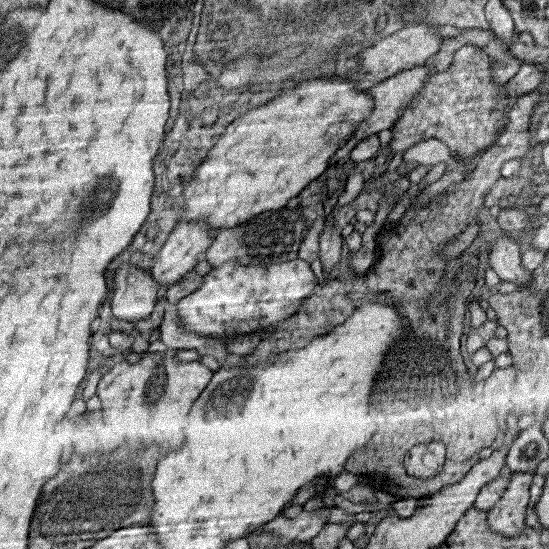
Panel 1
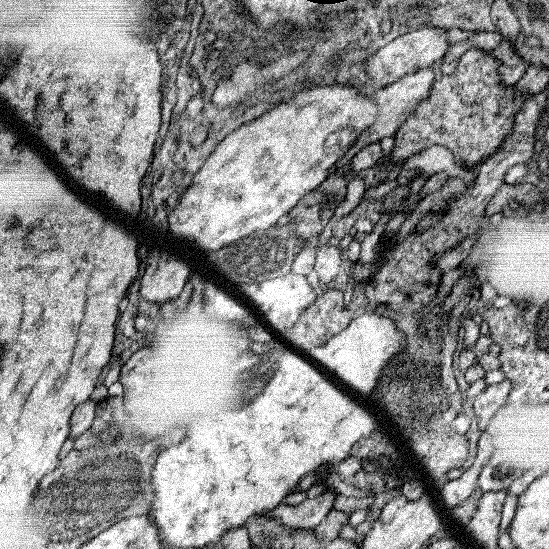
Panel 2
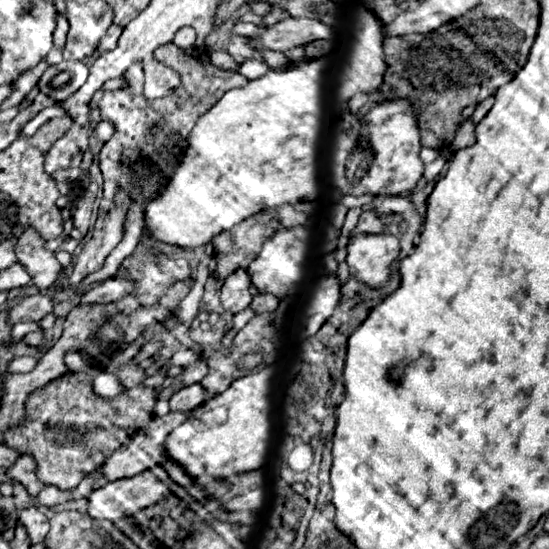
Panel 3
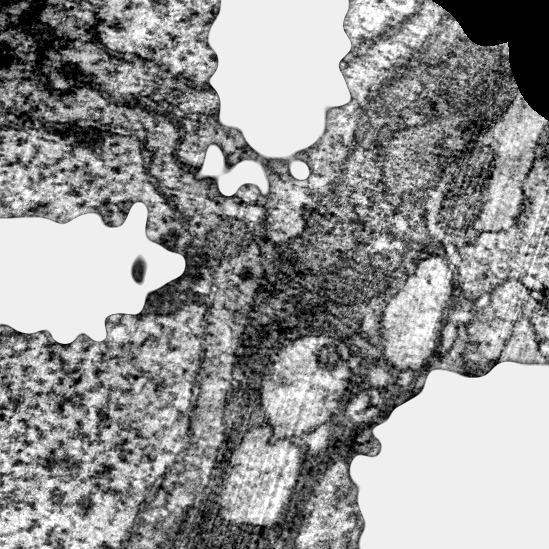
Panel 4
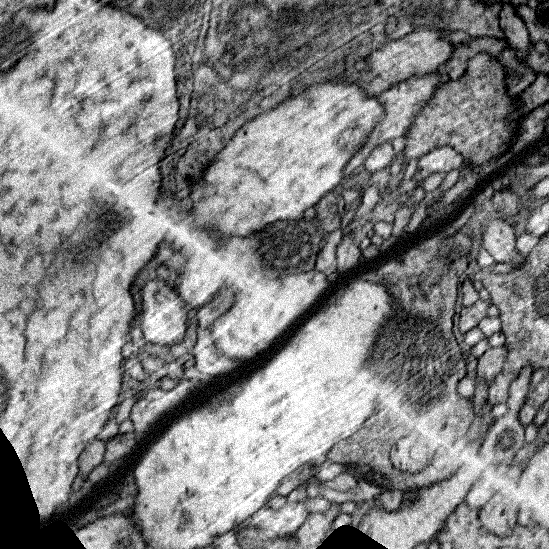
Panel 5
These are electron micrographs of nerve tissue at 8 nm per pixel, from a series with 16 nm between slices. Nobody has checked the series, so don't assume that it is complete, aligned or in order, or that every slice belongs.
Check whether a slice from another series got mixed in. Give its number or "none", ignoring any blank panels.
4

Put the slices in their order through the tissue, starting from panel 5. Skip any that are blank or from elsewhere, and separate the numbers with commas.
5, 1, 2, 3

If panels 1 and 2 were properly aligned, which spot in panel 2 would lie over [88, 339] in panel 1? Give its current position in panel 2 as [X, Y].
[114, 321]

